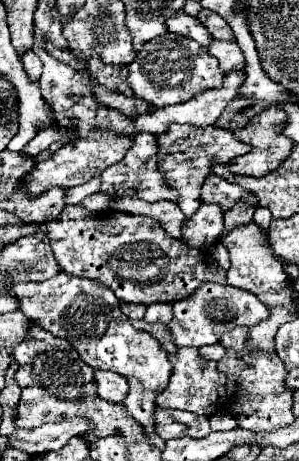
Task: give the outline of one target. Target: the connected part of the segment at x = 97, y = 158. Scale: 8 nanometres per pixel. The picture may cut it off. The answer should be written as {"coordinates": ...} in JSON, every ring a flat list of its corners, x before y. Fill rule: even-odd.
{"coordinates":[[91,131,87,139,73,139,73,143,61,147,55,155,51,155,47,161,37,161,33,171,29,173,29,177,25,177,25,189,29,189,29,193,37,195,37,193,45,193,45,189,53,189,53,187,61,187,61,189,69,189,81,183,87,183,93,177,99,177,107,167,119,163,125,153,131,147,131,139,125,135,115,135,115,133,107,133,107,131]]}

